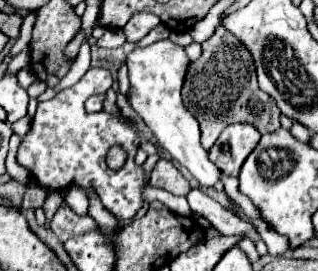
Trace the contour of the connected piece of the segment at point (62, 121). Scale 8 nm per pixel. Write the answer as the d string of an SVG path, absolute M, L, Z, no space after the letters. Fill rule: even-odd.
M90 66L90 70L72 86L62 92L58 92L52 100L38 102L38 110L32 118L28 134L22 138L22 144L16 154L16 162L24 166L30 176L38 182L38 186L46 190L63 191L70 186L80 186L86 192L92 188L102 206L118 216L118 220L130 220L134 214L142 208L142 188L144 188L144 170L142 166L136 166L134 156L140 146L140 136L132 126L128 126L128 120L120 114L86 114L84 102L92 94L102 94L112 86L112 76L102 66ZM110 146L132 146L132 160L124 164L122 170L110 170L106 166L106 152Z

